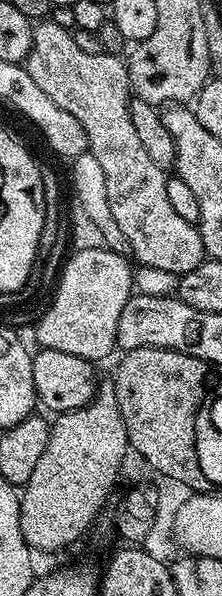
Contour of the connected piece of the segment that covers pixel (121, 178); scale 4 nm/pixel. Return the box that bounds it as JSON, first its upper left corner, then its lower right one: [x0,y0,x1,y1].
[26,19,206,275]

